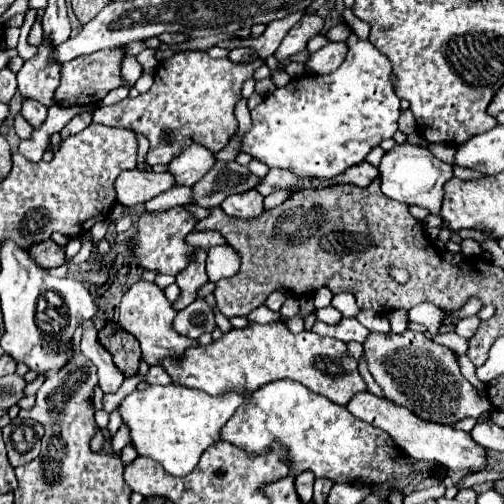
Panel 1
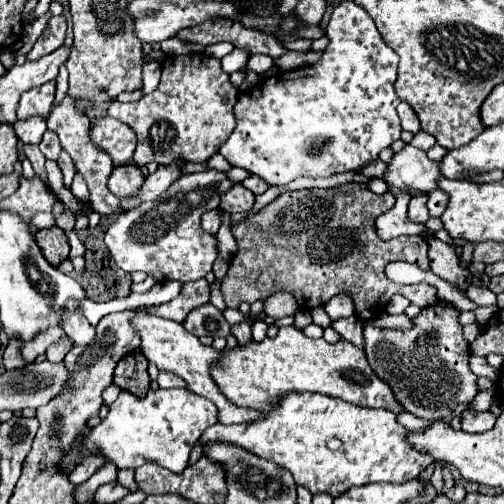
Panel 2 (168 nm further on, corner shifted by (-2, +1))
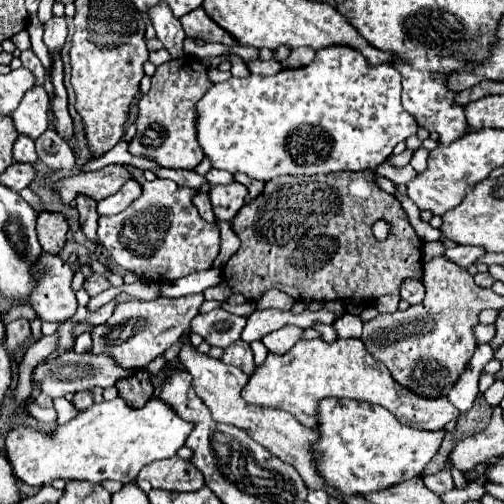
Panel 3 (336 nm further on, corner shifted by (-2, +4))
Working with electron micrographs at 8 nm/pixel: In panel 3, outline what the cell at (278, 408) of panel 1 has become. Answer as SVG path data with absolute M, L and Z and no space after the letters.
M345 398L321 400L319 426L315 430L321 432L315 452L317 470L327 480L327 484L333 484L345 494L369 494L421 476L447 434L445 428L437 432L425 432L403 426L389 410L377 404Z

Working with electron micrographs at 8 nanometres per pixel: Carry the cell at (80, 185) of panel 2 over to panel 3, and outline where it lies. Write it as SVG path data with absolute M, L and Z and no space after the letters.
M47 130L35 144L39 160L49 168L75 168L73 150L65 140L61 140L61 136L57 136L55 130Z

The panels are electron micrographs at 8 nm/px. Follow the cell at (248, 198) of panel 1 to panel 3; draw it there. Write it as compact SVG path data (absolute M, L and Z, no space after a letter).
M233 182L227 186L211 186L209 198L213 204L213 214L217 220L233 220L239 208L245 204L245 186Z

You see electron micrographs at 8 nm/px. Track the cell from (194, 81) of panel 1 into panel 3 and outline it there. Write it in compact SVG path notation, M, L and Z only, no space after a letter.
M183 56L157 66L151 78L151 90L139 100L137 134L129 142L129 152L139 158L149 158L163 168L193 170L201 160L197 136L193 136L195 104L213 86L207 78L207 66L195 58Z

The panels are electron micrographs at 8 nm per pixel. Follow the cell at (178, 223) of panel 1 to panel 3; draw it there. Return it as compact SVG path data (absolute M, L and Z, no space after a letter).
M159 178L155 182L143 182L141 196L129 208L125 208L115 216L99 218L99 228L97 228L99 244L111 254L115 262L119 262L119 266L147 280L169 282L169 280L179 280L191 272L207 270L213 266L213 260L219 254L219 226L217 222L209 224L201 220L201 216L197 216L197 210L191 204L191 198L197 192L207 192L207 190L209 184L205 184L199 190L193 190L193 188L181 188L171 180L159 180Z

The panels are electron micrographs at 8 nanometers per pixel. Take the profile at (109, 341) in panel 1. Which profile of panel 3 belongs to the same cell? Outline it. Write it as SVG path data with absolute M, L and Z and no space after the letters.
M137 370L137 376L131 376L129 380L119 380L117 390L119 396L125 400L125 404L131 408L145 406L153 396L153 386L147 370Z

